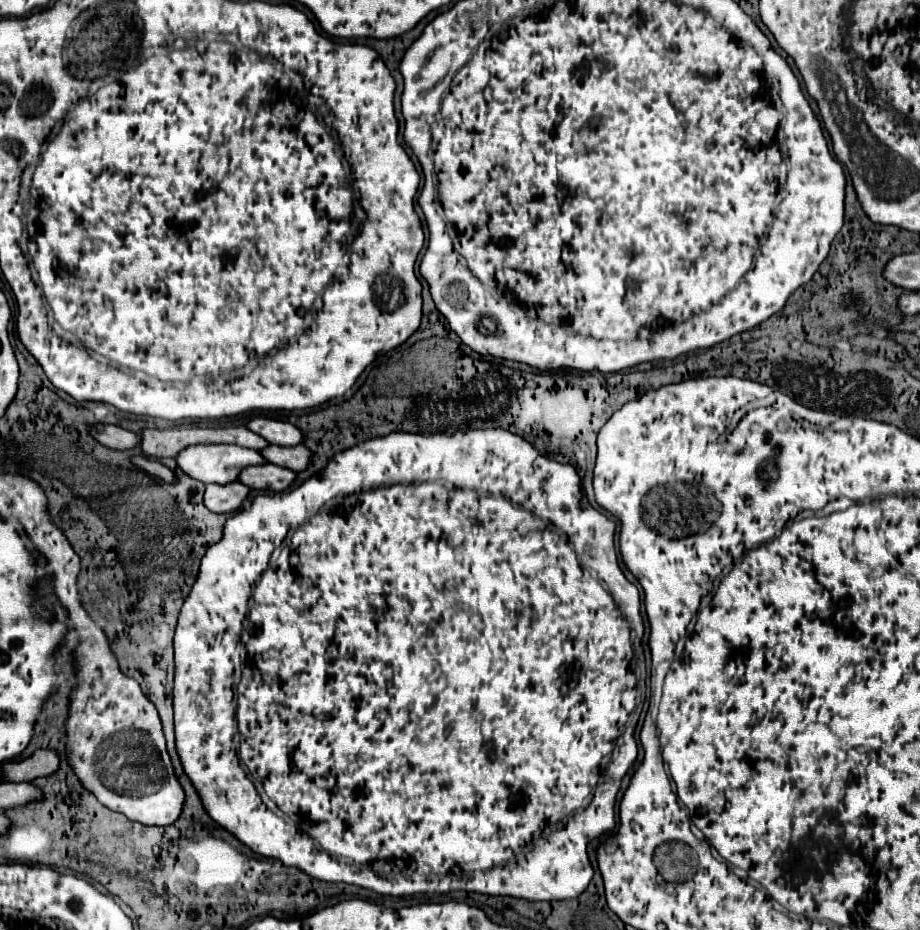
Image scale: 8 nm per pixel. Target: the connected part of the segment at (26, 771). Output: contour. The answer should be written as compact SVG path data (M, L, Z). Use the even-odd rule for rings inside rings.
M36 750L30 758L22 762L12 762L2 768L2 774L10 782L32 782L38 776L50 776L58 772L60 756L56 750Z

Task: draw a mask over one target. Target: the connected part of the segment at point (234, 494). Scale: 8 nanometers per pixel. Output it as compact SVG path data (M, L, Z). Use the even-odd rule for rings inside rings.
M234 482L226 486L208 484L204 494L204 504L212 512L236 512L242 508L248 494L250 494L250 488L242 482Z

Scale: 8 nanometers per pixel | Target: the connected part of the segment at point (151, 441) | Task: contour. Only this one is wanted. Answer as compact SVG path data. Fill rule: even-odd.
M148 428L142 432L142 452L148 458L176 458L190 444L238 444L262 452L268 442L248 428Z

